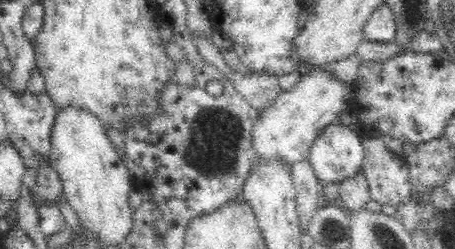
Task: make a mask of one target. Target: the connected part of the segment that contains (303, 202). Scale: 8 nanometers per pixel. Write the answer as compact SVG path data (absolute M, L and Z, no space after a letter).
M311 160L295 162L290 176L296 190L298 221L303 231L306 232L309 220L318 210L321 183L315 175L315 169L311 167Z

